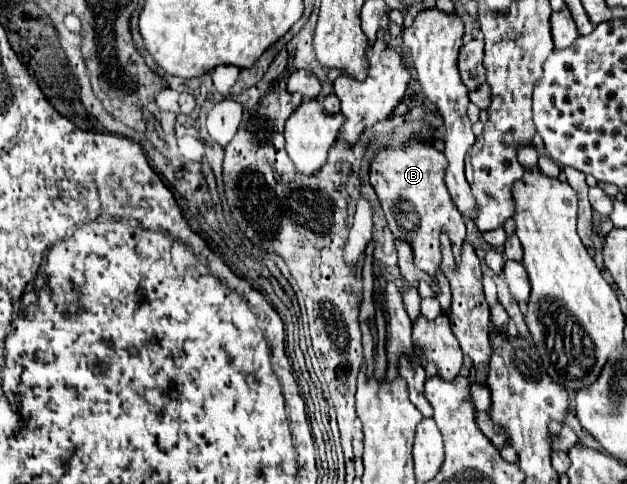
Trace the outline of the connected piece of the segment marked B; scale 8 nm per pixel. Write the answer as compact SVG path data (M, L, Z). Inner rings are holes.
M408 141L402 149L384 149L374 157L370 165L370 183L386 213L392 235L396 239L410 241L410 247L414 249L414 265L426 271L434 281L442 263L440 235L446 233L452 241L456 264L460 262L462 243L466 237L464 219L448 195L444 175L444 153L436 151L432 143L424 141Z

